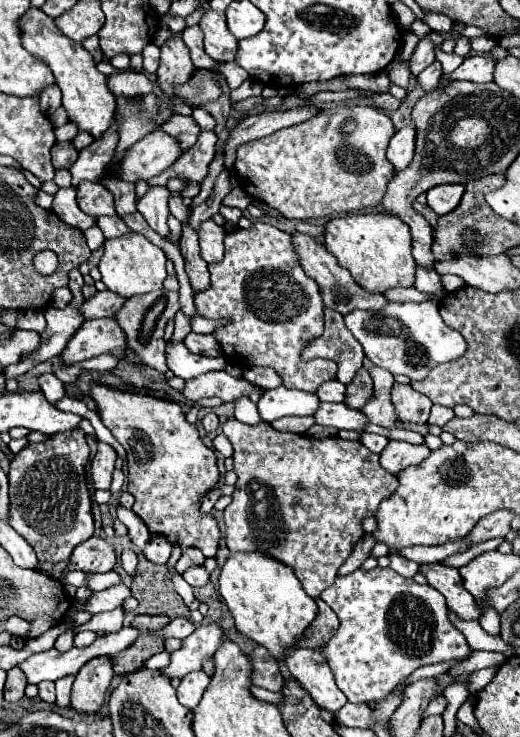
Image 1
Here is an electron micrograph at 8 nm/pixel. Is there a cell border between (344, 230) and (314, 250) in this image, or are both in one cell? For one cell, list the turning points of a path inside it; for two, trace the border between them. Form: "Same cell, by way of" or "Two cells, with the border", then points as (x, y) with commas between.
Two cells, with the border (323, 239), (327, 249), (337, 258), (339, 265), (347, 269), (351, 277), (363, 289), (383, 294)

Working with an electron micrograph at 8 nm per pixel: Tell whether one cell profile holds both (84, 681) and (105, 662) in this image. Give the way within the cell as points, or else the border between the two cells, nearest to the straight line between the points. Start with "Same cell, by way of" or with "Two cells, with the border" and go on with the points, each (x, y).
Same cell, by way of (92, 665)

